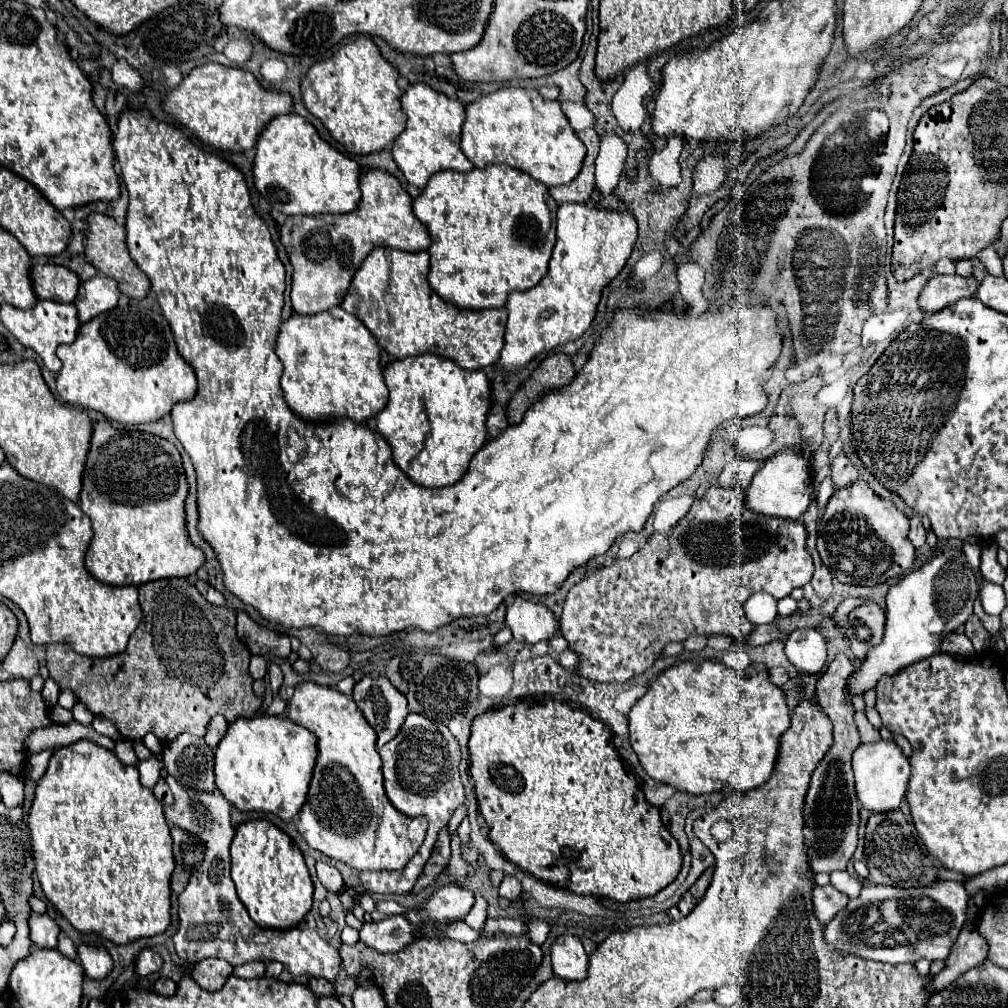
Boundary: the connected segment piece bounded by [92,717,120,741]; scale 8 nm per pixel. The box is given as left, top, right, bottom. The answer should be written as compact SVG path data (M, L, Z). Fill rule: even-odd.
M96 717L96 719L92 721L92 727L94 727L100 735L110 737L112 741L118 741L118 739L120 739L120 733L118 733L118 729L114 727L114 723L108 721L108 719L104 719L104 717Z

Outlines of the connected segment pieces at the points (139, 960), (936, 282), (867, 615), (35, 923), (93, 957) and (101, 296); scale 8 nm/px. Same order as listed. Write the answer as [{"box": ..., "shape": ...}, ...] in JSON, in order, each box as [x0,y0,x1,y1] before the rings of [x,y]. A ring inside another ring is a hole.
[{"box":[134,949,162,979],"shape":[[[144,949],[144,951],[136,957],[136,961],[134,961],[134,975],[136,975],[138,979],[144,979],[144,977],[148,977],[150,973],[158,971],[160,967],[162,967],[162,957],[160,957],[158,953],[150,951],[150,949]]]},{"box":[918,275,978,313],"shape":[[[934,275],[926,283],[918,303],[926,313],[936,313],[960,299],[972,297],[978,289],[978,279],[974,275]]]},{"box":[846,603,886,659],"shape":[[[866,603],[862,607],[856,607],[848,615],[848,631],[846,637],[850,641],[850,649],[856,659],[866,657],[868,649],[878,645],[882,641],[886,625],[886,615],[876,603]]]},{"box":[30,913,60,949],"shape":[[[32,913],[32,917],[30,917],[30,939],[34,941],[36,947],[54,949],[58,933],[60,933],[60,929],[52,917],[48,917],[46,913],[44,915]]]},{"box":[78,945,112,979],"shape":[[[80,945],[78,959],[90,979],[104,979],[112,971],[112,957],[102,945]]]},{"box":[76,275,118,323],"shape":[[[96,275],[80,285],[80,291],[76,295],[76,309],[78,317],[82,323],[94,319],[96,315],[110,311],[118,305],[118,283],[112,277],[106,275]]]}]

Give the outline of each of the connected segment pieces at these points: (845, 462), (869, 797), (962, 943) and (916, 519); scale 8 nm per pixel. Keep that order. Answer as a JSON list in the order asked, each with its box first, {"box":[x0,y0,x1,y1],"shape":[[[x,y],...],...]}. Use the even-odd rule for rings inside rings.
[{"box":[832,451,858,487],"shape":[[[844,451],[838,453],[838,457],[832,461],[832,481],[834,481],[834,487],[844,487],[844,485],[850,485],[854,479],[858,477],[858,469],[856,465],[846,457]]]},{"box":[852,741,910,813],"shape":[[[874,741],[874,743],[862,743],[854,755],[852,755],[852,771],[856,779],[856,795],[858,801],[878,813],[878,811],[892,811],[900,807],[900,801],[904,799],[908,777],[910,777],[910,761],[904,757],[902,749],[894,741]]]},{"box":[934,925,988,991],"shape":[[[966,925],[960,931],[960,937],[950,953],[950,957],[946,959],[946,969],[936,975],[934,981],[934,991],[940,991],[944,987],[948,987],[956,977],[960,977],[962,973],[966,973],[968,969],[980,965],[988,955],[988,945],[986,939],[980,937],[980,933],[976,931],[974,925]]]},{"box":[908,515,926,547],"shape":[[[914,515],[910,519],[910,531],[908,531],[908,539],[912,541],[914,547],[922,547],[926,543],[926,529],[920,521],[920,515]]]}]

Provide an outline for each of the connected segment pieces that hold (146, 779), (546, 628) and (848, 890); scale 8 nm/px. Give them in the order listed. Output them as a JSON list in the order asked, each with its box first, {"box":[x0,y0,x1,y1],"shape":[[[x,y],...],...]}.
[{"box":[138,755,162,789],"shape":[[[152,755],[146,761],[140,761],[138,771],[140,771],[140,781],[144,787],[152,789],[156,781],[160,779],[160,769],[162,769],[162,755]]]},{"box":[506,597,560,645],"shape":[[[516,597],[514,603],[508,607],[506,625],[512,629],[514,641],[526,645],[552,639],[560,629],[558,619],[546,605],[522,597]]]},{"box":[830,871,862,897],"shape":[[[848,871],[832,873],[832,875],[830,875],[830,883],[832,883],[838,891],[846,893],[848,897],[858,897],[858,893],[860,893],[860,889],[862,889],[858,877],[856,877],[856,875],[850,875]]]}]

